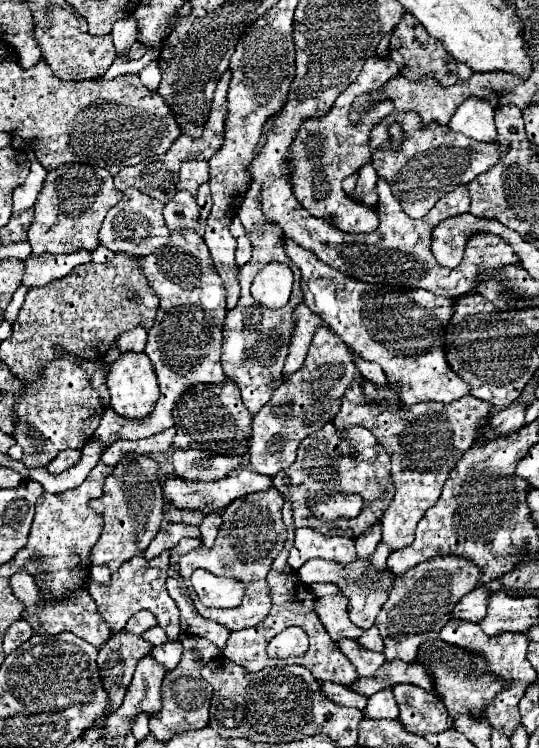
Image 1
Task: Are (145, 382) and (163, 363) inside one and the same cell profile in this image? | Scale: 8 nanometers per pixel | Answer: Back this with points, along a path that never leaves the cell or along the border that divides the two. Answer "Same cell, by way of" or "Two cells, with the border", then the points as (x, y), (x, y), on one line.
Two cells, with the border (130, 419), (144, 419), (148, 417), (159, 398), (157, 376), (150, 358), (148, 358), (144, 351)

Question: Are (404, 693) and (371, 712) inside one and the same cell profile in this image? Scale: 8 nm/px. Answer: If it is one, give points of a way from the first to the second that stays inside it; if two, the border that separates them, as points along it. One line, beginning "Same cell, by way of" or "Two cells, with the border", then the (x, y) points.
Two cells, with the border (392, 687), (393, 695), (396, 699), (396, 702), (398, 703), (399, 708), (398, 720)

